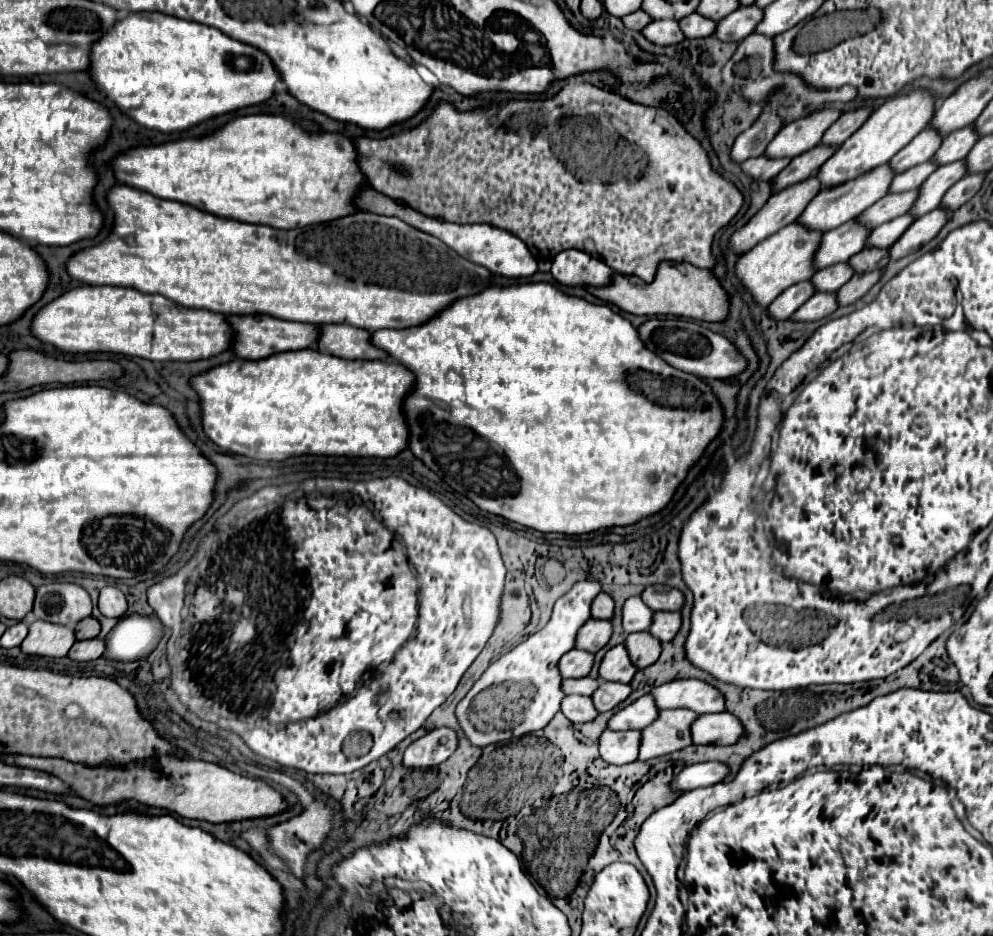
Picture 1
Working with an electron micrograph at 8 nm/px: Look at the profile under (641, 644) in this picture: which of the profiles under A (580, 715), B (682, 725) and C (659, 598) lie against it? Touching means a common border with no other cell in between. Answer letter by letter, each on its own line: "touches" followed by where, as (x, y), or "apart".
A: apart
B: apart
C: apart

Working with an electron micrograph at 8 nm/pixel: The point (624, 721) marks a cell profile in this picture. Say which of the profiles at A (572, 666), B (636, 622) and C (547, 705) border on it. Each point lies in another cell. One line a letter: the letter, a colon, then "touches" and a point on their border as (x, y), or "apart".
A: apart
B: apart
C: apart

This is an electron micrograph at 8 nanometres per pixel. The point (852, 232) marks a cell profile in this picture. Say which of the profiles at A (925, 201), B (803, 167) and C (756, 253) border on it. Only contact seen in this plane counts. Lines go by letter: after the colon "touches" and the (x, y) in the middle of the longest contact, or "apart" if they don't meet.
A: apart
B: apart
C: touches (815, 252)

